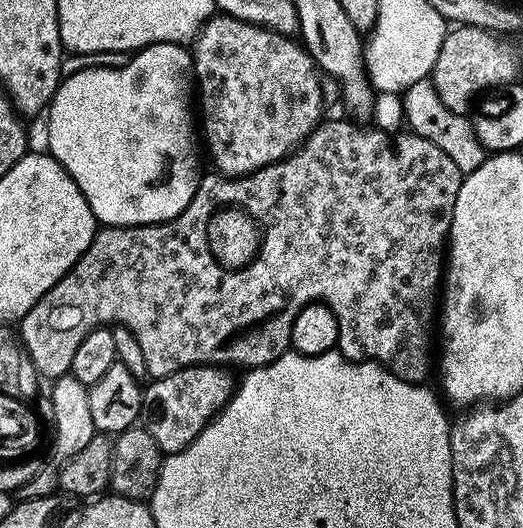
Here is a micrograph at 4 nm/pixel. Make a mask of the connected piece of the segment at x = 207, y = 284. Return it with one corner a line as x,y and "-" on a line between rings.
344,119
321,122
292,154
258,169
253,175
217,177
215,174
205,174
196,186
190,205
186,205
180,215
166,220
165,223
140,223
136,227
101,226
86,253
82,253
79,261
32,306
30,313
26,313
24,318
19,320
18,339
23,351
30,357
37,376
44,378
45,375
48,381
55,381
69,374
74,352
77,351
82,337
86,337
86,333
95,327
109,325
130,329
130,333
138,337
138,345
142,349
146,369
152,379
161,379
187,367
265,367
290,350
294,317
298,317
300,310
311,303
324,303
338,321
340,354
354,363
379,363
380,366
393,371
402,381
423,384
427,380
424,378
427,377
428,370
431,367
433,370
434,367
432,331
434,335
434,328
438,323
438,296
442,291
442,276
446,271
448,230
452,224
454,201
458,201
458,189
464,175
460,173
458,166
454,165
449,154
424,137
413,133
389,133

